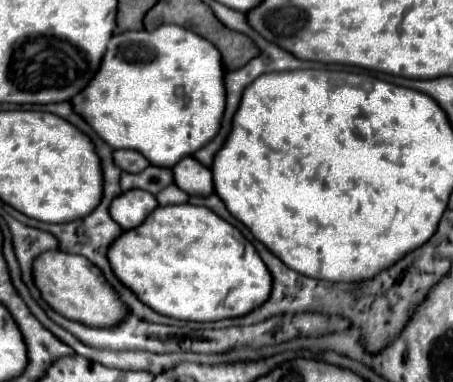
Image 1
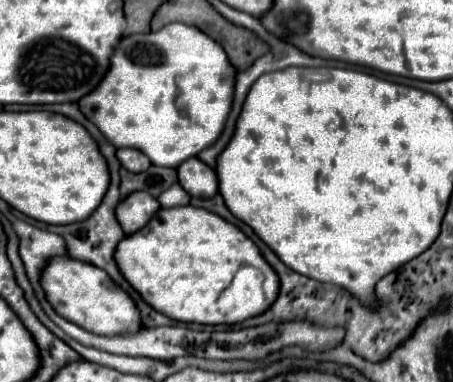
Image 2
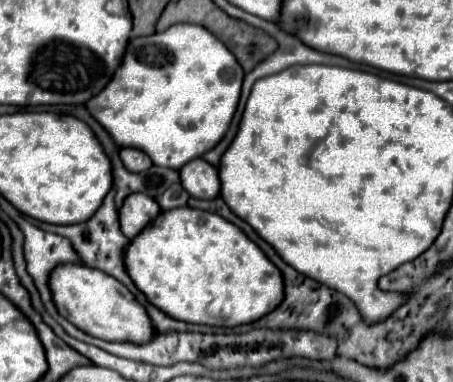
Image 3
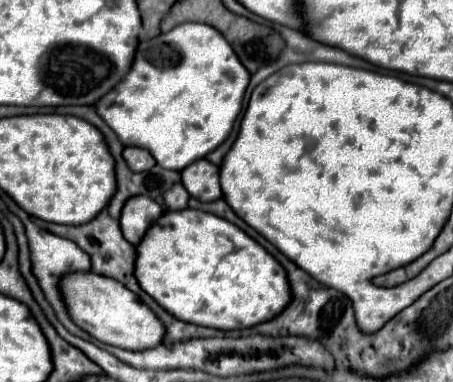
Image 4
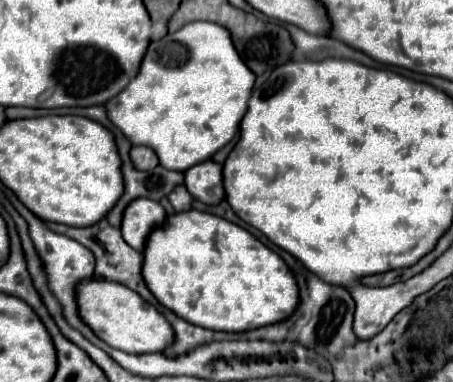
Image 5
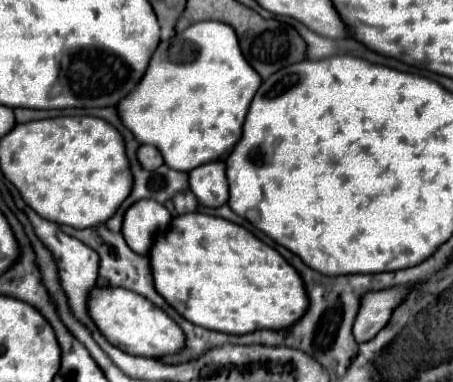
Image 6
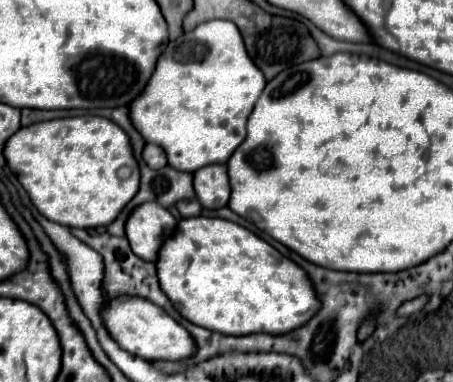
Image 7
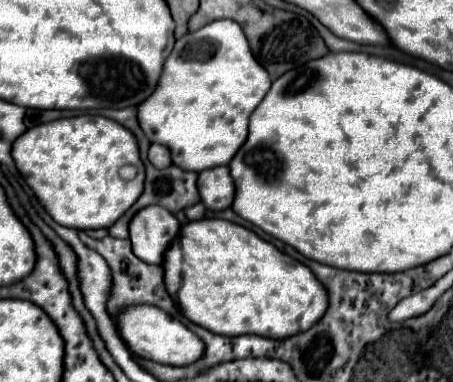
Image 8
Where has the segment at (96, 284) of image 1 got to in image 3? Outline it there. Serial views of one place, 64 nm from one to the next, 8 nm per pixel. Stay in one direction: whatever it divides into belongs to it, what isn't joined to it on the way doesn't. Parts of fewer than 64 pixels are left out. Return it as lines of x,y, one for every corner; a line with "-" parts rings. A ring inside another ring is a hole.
78,264
58,266
50,276
50,290
58,312
74,326
100,340
146,344
156,336
156,328
146,308
128,292
128,288
124,288
124,284
112,280
112,276
104,276
104,272

